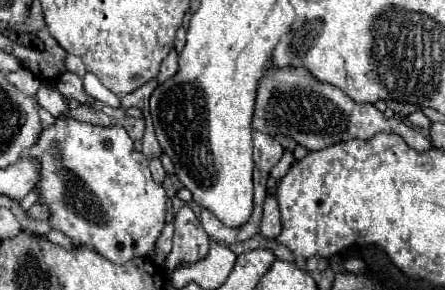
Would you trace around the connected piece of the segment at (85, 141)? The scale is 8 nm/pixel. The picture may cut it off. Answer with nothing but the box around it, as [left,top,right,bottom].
[29,117,167,265]

